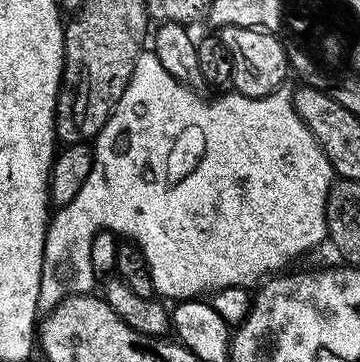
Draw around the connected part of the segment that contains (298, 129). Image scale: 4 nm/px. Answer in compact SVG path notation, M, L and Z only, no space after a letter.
M148 49L140 52L138 61L134 65L132 80L126 85L126 93L122 93L114 113L94 140L92 168L90 177L86 177L86 185L78 189L78 197L74 197L70 205L59 208L51 216L46 233L40 278L41 308L55 309L71 295L87 295L95 288L92 286L98 283L98 279L93 275L90 265L90 241L94 241L94 237L100 231L113 231L117 237L131 241L144 255L148 265L168 263L168 295L174 299L173 301L195 300L197 297L204 297L227 287L251 288L251 283L259 284L283 272L287 268L284 267L287 263L294 262L299 255L304 255L307 251L314 250L320 242L325 242L328 226L324 214L328 190L334 182L334 172L326 153L318 145L318 141L310 133L302 117L298 117L296 107L292 103L293 92L281 89L272 91L261 99L251 99L239 93L231 94L220 95L213 103L207 103L203 94L192 91L189 87L183 87L174 76L166 73L166 69L162 69L162 61L158 61L155 53Z

